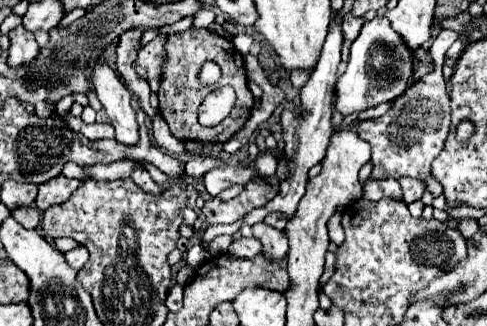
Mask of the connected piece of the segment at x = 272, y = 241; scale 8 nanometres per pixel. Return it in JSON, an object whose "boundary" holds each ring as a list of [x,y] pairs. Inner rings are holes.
{"boundary":[[[257,223],[253,225],[253,237],[261,241],[263,245],[263,255],[267,259],[285,259],[287,257],[287,251],[289,251],[289,245],[287,245],[287,237],[283,231],[277,231],[265,223]]]}

